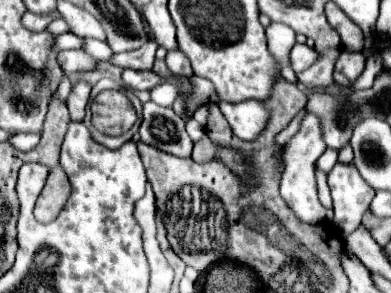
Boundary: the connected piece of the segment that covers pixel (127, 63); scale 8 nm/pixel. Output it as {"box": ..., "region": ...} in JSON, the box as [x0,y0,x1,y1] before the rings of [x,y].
{"box":[108,40,158,70],"region":[[[148,40],[148,44],[144,44],[144,48],[132,50],[132,52],[124,52],[124,54],[114,54],[108,62],[120,68],[136,68],[136,70],[150,70],[154,66],[154,52],[156,52],[158,44],[152,40]]]}

